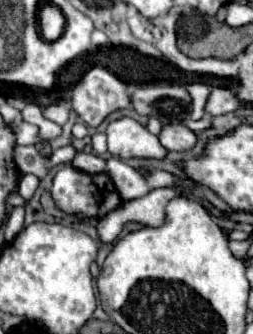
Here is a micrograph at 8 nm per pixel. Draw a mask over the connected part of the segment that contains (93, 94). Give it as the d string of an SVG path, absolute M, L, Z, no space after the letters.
M105 68L87 72L75 86L75 96L71 96L71 106L77 116L89 126L99 126L107 114L131 106L127 88L119 88L117 82L117 76Z

